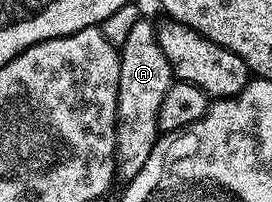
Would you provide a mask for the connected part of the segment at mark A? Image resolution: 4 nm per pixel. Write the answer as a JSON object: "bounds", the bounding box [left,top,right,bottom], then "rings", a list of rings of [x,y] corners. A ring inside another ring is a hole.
{"bounds":[115,17,173,181],"rings":[[[140,17],[137,25],[133,25],[118,53],[121,77],[115,114],[115,170],[118,178],[126,181],[141,173],[141,165],[145,165],[149,153],[153,153],[153,145],[159,140],[161,103],[165,101],[165,93],[169,93],[173,76],[165,53],[161,53],[159,28],[147,17]]]}

